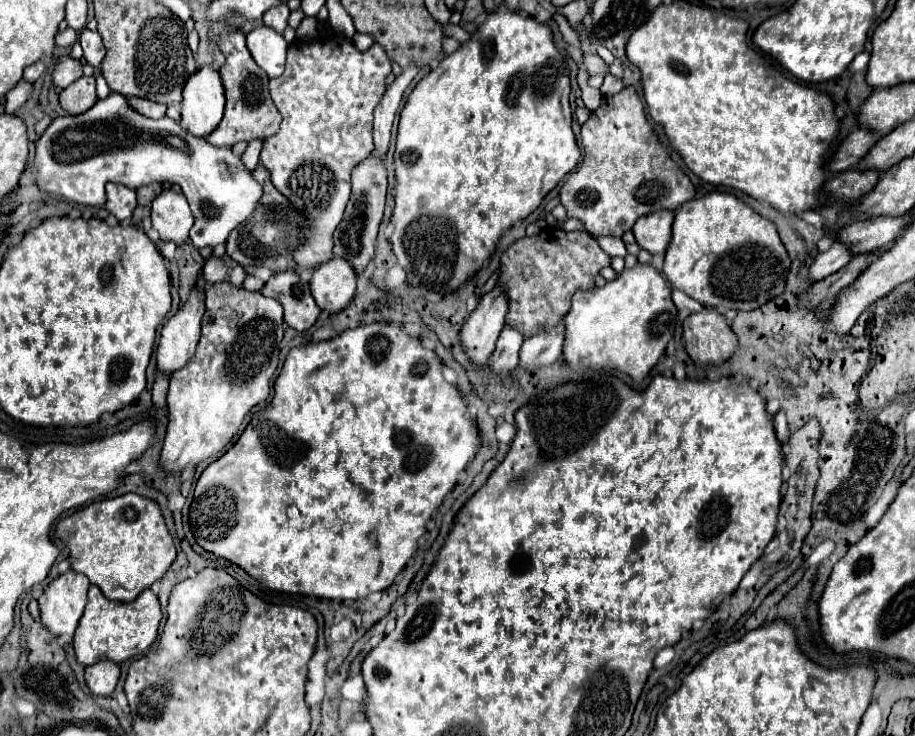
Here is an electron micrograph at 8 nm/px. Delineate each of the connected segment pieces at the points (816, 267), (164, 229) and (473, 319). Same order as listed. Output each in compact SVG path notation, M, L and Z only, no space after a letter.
M833 243L829 251L819 253L817 259L813 261L813 265L809 267L809 281L821 281L827 275L839 271L841 267L845 267L851 261L851 253L849 247L843 243Z
M163 191L151 207L153 229L159 233L161 241L173 241L185 245L189 241L189 229L193 227L193 215L187 207L185 195L175 191Z
M497 287L481 297L477 309L463 323L459 331L459 343L473 365L483 367L489 361L499 333L505 327L505 315L507 299Z

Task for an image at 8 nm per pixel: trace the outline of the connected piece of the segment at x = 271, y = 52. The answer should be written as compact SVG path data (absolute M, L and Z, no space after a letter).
M257 27L247 33L247 49L255 63L269 75L279 77L285 71L285 55L287 43L283 35L273 31L271 27Z

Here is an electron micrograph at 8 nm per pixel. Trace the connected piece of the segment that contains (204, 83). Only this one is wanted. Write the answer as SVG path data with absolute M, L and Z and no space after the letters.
M213 65L197 69L183 87L181 127L197 137L205 137L221 123L225 91L219 71Z

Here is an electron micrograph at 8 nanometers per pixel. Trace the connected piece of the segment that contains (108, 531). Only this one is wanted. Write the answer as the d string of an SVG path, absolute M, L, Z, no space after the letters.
M125 493L113 499L93 501L85 505L73 515L63 517L55 527L55 535L59 541L63 541L69 547L71 569L75 573L83 573L111 601L133 601L143 589L151 587L155 581L159 581L165 575L165 571L175 561L175 553L177 553L173 539L165 527L159 505L135 493Z

